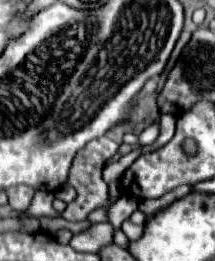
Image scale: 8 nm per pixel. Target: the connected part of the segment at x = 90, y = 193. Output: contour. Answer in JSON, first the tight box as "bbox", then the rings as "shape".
{"bbox":[61,138,119,222],"shape":[[[101,138],[101,140],[95,140],[95,142],[87,144],[83,148],[83,152],[79,152],[75,156],[73,168],[69,172],[69,184],[77,190],[77,200],[67,204],[67,208],[61,214],[61,218],[69,220],[69,222],[81,222],[81,220],[87,218],[87,214],[91,210],[95,210],[95,208],[109,208],[115,202],[115,198],[109,194],[108,185],[102,179],[102,169],[117,154],[117,150],[119,150],[119,146],[115,142],[111,142],[107,138]]]}

